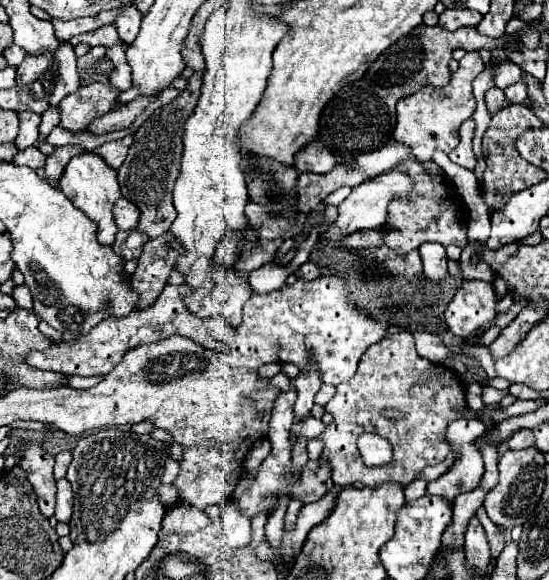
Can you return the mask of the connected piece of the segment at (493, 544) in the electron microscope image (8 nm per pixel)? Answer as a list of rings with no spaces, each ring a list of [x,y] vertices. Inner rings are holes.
[[[482,507],[476,511],[476,515],[480,517],[480,523],[482,523],[484,531],[486,531],[488,545],[490,545],[490,551],[492,551],[492,559],[496,559],[496,557],[502,553],[504,545],[506,545],[506,537],[504,537],[504,533],[502,533],[502,529],[498,529],[496,523],[490,521],[490,517],[486,515],[486,511],[484,511]]]

